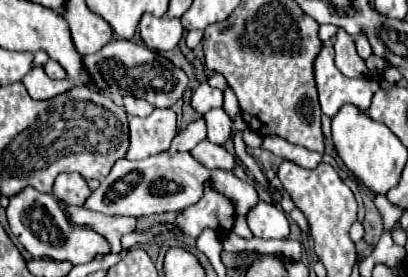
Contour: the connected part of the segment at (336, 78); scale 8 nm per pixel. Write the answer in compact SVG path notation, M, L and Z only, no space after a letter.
M324 42L322 50L314 60L314 80L316 80L322 112L330 118L346 102L366 112L372 100L372 94L378 90L378 84L372 78L368 80L366 76L362 76L352 80L340 74L340 70L334 66L332 42Z

